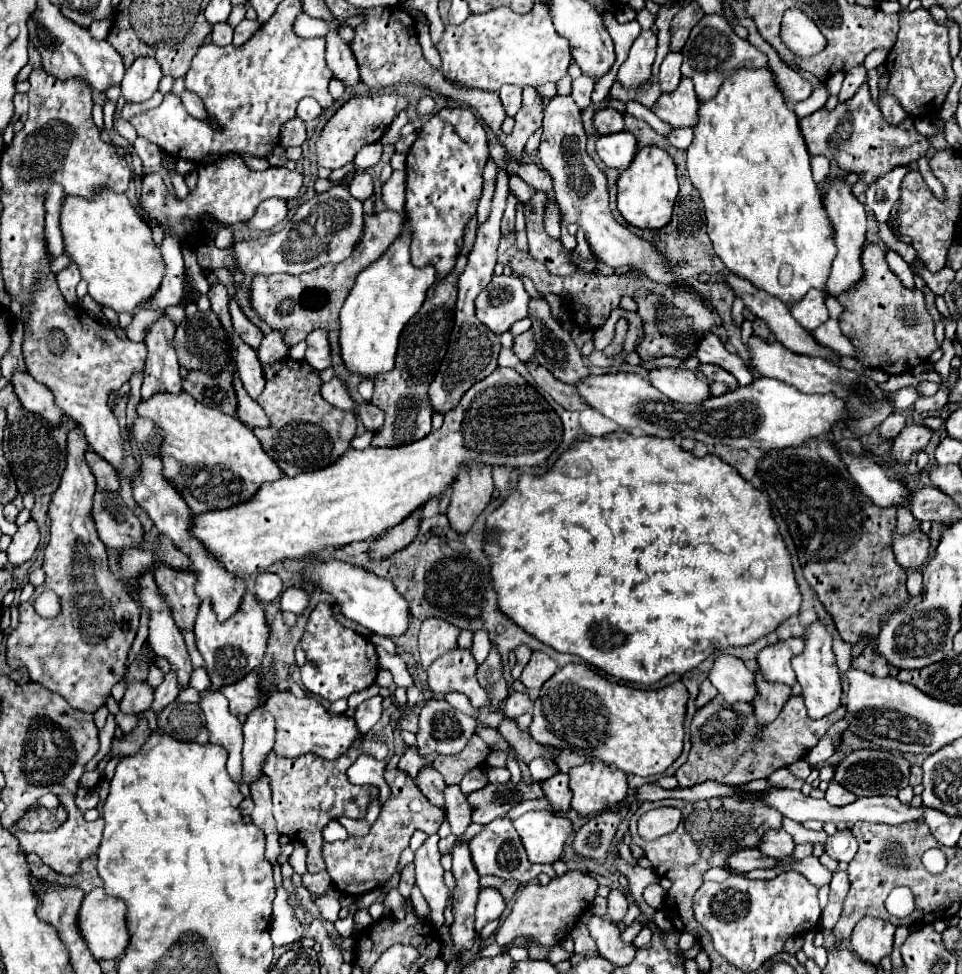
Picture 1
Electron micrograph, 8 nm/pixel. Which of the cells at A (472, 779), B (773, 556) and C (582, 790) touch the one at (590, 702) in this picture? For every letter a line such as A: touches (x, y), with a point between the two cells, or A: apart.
A: apart
B: touches (593, 666)
C: touches (609, 765)

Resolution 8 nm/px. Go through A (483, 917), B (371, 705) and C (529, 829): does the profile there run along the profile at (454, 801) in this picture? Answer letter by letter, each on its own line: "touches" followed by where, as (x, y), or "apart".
A: apart
B: apart
C: apart

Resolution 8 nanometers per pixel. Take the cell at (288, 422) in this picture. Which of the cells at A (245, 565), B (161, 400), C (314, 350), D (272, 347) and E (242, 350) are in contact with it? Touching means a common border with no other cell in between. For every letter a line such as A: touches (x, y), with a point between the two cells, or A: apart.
A: touches (319, 468)
B: touches (267, 453)
C: touches (310, 365)
D: touches (275, 362)
E: touches (264, 382)

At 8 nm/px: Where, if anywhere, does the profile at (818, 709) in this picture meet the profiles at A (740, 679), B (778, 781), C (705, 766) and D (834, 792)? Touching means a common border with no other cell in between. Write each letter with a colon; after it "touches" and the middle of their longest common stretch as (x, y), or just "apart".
A: apart
B: apart
C: touches (824, 715)
D: apart

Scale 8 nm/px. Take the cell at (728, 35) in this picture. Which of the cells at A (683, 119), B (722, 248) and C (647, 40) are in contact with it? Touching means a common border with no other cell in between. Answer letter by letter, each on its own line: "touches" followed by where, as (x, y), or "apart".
A: touches (693, 87)
B: touches (731, 75)
C: apart

